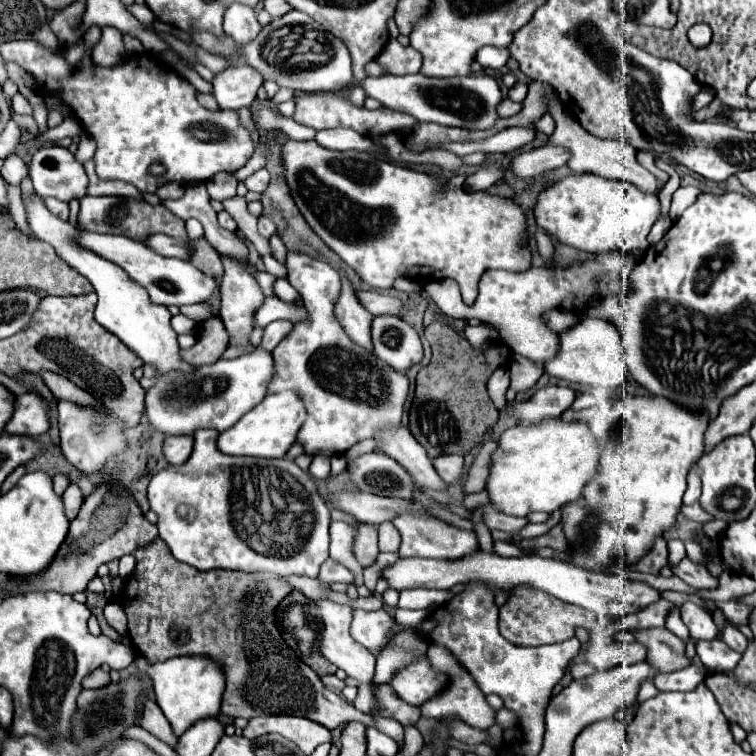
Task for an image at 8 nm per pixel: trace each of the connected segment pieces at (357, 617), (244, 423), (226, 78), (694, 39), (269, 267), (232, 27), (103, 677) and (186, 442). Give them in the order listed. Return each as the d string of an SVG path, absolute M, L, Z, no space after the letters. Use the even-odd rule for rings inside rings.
M353 610L351 634L359 644L369 648L373 654L379 654L387 644L387 632L395 624L397 622L385 610L377 610L377 612Z
M281 392L267 394L261 404L249 410L235 426L219 434L217 446L221 452L231 456L257 456L257 458L285 458L287 450L295 444L297 432L307 418L305 402L301 402L299 394Z
M247 64L227 68L225 72L215 74L211 80L213 96L221 110L239 110L251 106L261 84L261 74Z
M695 24L688 31L688 38L696 47L709 44L711 37L712 31L706 24Z
M266 255L262 257L266 271L273 275L276 279L287 278L287 269L285 266L281 265L272 256Z
M235 2L225 12L223 30L229 36L233 36L233 40L241 46L241 44L247 44L253 38L257 38L257 34L261 32L261 24L257 22L255 10L251 6Z
M101 668L93 670L93 674L89 674L83 682L83 688L101 688L101 686L107 686L111 680L109 680L109 672L103 672Z
M167 436L163 444L165 458L169 464L183 464L193 452L193 436Z

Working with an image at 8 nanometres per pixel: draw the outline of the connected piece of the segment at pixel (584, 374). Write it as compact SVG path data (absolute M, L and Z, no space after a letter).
M597 318L579 320L575 326L559 334L557 356L549 358L549 362L541 362L541 368L543 368L543 374L549 374L561 380L589 384L589 386L619 388L627 378L627 366L621 356L619 330L605 320L597 320Z

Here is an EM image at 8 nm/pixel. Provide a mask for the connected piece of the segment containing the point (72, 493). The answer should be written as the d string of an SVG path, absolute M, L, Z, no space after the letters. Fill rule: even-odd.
M69 484L69 488L67 488L65 494L63 494L63 502L65 502L65 514L67 514L67 518L73 520L73 518L79 514L81 504L85 502L83 492L79 490L77 484Z

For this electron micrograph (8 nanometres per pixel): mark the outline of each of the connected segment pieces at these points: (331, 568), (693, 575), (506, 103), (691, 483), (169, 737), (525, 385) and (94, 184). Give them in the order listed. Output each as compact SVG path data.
M327 558L321 566L321 572L319 572L319 580L325 586L331 586L331 582L353 582L353 578L355 578L353 572L333 558Z
M683 558L675 566L675 576L679 576L685 584L689 584L695 590L713 590L719 586L719 580L715 576L711 576L705 566L695 564L689 558Z
M505 98L505 100L503 100L499 106L497 106L497 114L499 114L501 118L515 116L519 110L521 110L521 104L517 104L517 102L511 102L509 98Z
M695 464L689 470L689 478L687 478L687 492L685 492L685 504L693 504L699 500L701 494L701 478L699 472L695 468Z
M145 702L145 708L143 708L143 716L139 720L139 724L151 732L155 738L159 738L161 742L165 742L167 746L175 748L179 738L173 734L171 726L169 726L169 720L161 714L161 708L155 704L155 702Z
M517 354L511 358L509 372L511 372L511 388L517 394L527 392L541 378L541 368L537 366L537 362L531 362L531 360L527 360L523 356L517 356Z
M87 160L85 170L89 176L87 194L89 196L127 196L127 198L141 198L141 192L133 184L125 184L121 180L101 180L95 174L95 162Z

